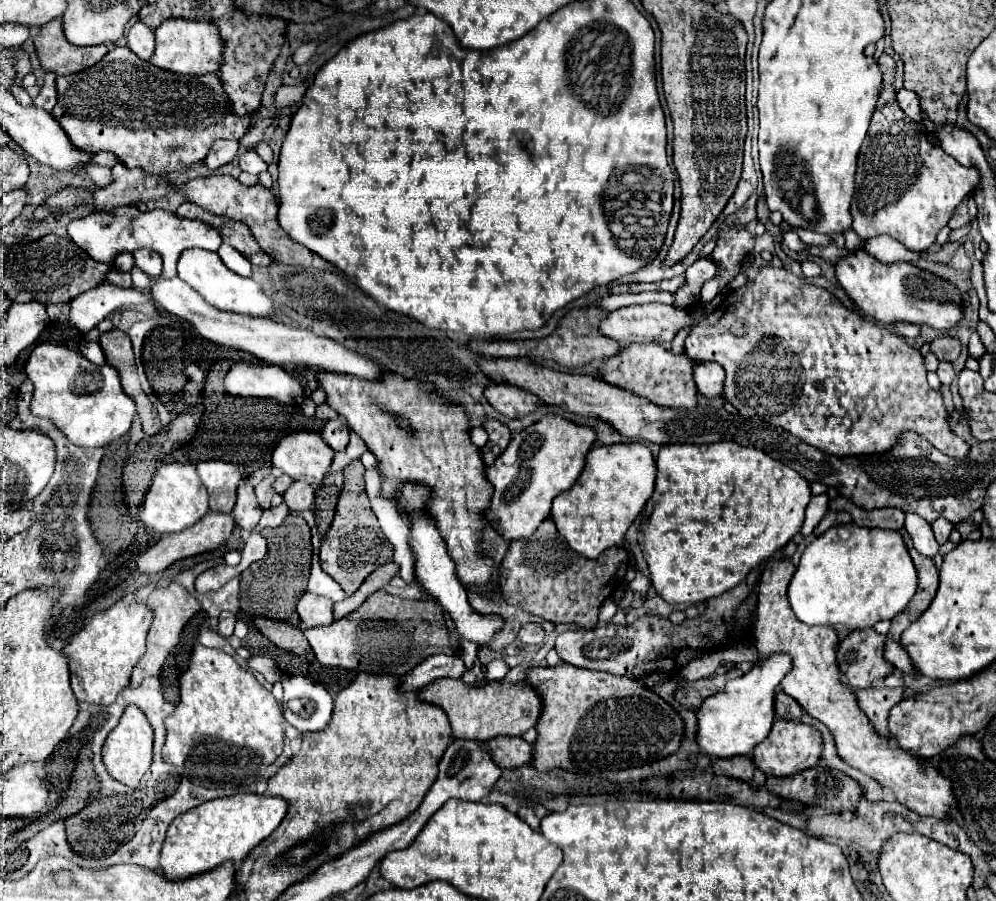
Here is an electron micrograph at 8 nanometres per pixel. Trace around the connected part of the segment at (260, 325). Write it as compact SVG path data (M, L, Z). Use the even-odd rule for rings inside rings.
M136 249L132 255L134 255L134 265L142 273L146 273L148 279L150 279L150 295L154 299L154 305L168 311L168 313L172 313L172 315L178 315L178 317L194 323L198 327L200 335L208 341L252 353L254 357L264 359L268 365L292 367L292 363L294 365L304 363L304 365L310 365L310 367L332 369L332 371L340 371L340 373L358 375L358 377L364 377L364 379L376 379L378 377L378 367L366 355L348 351L344 345L340 345L340 343L336 343L328 337L318 337L312 331L302 329L302 327L290 327L290 325L274 323L274 321L262 319L262 317L250 317L250 315L220 311L216 307L208 305L200 297L200 293L196 293L180 277L166 279L162 275L162 257L158 253L152 253L150 249Z

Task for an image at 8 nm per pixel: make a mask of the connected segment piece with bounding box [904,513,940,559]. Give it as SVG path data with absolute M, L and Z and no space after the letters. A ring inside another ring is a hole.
M906 513L906 525L904 525L904 529L906 529L908 535L912 537L914 547L918 549L918 553L934 559L934 555L938 553L940 545L938 545L936 539L934 539L934 533L932 533L932 529L930 529L930 523L924 521L922 517L916 517L914 513L912 513L912 515Z

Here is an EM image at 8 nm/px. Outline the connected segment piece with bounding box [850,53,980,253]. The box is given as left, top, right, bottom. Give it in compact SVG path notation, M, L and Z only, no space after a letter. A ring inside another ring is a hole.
M882 53L878 65L884 75L884 89L858 153L856 187L850 205L852 229L860 239L890 235L910 251L922 253L934 245L938 231L948 225L956 207L978 189L980 173L974 167L960 165L928 141L920 123L912 121L896 101L894 59Z

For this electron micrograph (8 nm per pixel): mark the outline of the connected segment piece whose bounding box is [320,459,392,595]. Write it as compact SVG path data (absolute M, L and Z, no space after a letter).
M360 459L352 461L344 469L344 485L342 485L340 499L336 505L336 515L334 515L332 527L324 535L322 547L320 547L322 569L332 579L336 579L336 583L342 585L346 595L352 595L376 567L380 567L392 559L392 545L386 543L386 539L380 531L378 519L372 511L370 499L364 489L362 475L364 475L364 465L360 463Z

